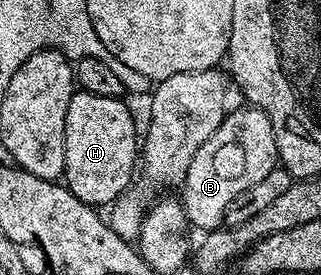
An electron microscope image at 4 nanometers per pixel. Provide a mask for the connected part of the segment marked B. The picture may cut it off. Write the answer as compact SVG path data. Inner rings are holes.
M241 105L238 111L230 110L220 129L203 141L199 153L191 157L191 169L187 169L187 177L179 188L179 198L190 224L201 233L218 230L225 223L231 201L251 189L251 185L263 181L278 163L275 133L271 121L267 121L267 113L248 105Z

